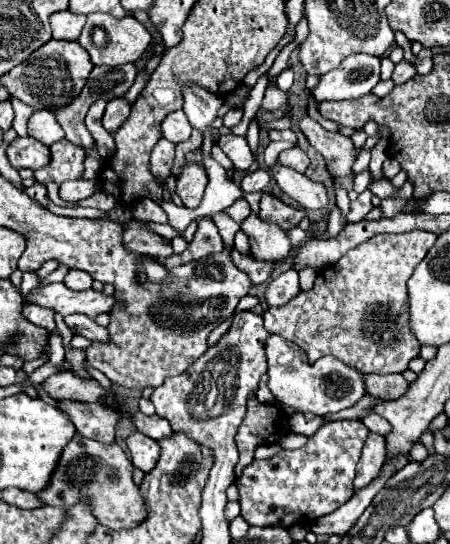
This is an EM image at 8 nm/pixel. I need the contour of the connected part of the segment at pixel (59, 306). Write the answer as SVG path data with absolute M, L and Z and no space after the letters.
M63 282L45 284L45 286L41 284L33 288L25 296L25 300L39 304L43 308L51 308L61 316L77 312L77 314L87 314L89 318L95 318L95 314L99 312L109 312L115 302L113 296L105 296L103 292L95 292L95 290L77 292L67 288Z

